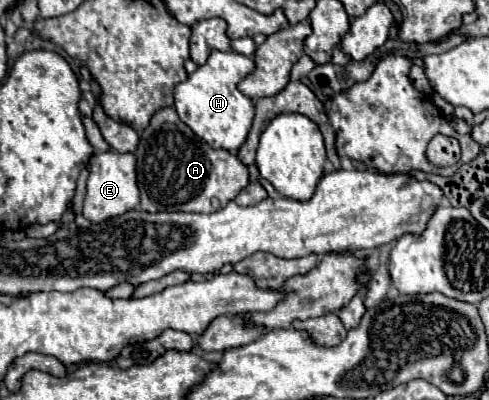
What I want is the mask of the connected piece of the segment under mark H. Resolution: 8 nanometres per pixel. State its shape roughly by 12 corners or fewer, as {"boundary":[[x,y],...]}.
{"boundary":[[213,51],[175,87],[175,111],[213,149],[239,149],[255,61]]}

